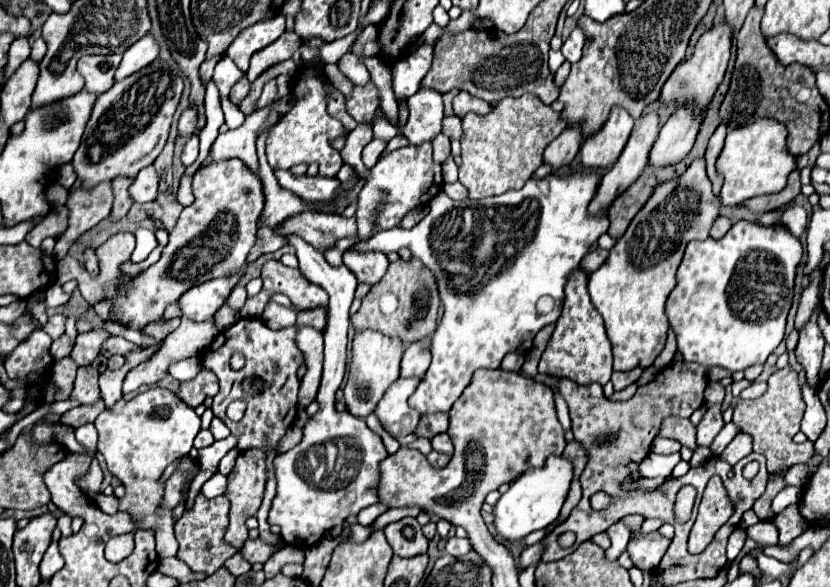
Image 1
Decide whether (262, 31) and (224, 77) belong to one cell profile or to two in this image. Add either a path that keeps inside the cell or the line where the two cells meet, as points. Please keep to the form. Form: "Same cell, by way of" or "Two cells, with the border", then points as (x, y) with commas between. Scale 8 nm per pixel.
Two cells, with the border (226, 55), (229, 56), (229, 58), (233, 60), (235, 64), (237, 64), (238, 69), (241, 69), (242, 73), (245, 73)

